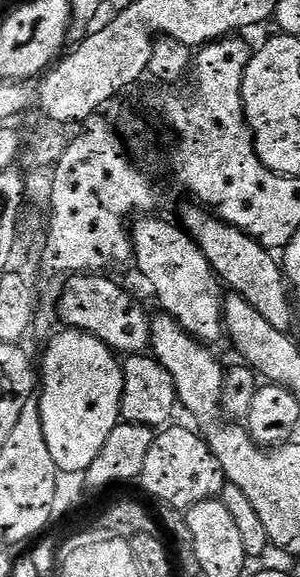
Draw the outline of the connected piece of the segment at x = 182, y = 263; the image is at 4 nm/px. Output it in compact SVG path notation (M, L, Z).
M141 215L132 222L131 236L135 266L137 265L138 271L145 276L146 283L157 292L157 301L165 308L162 310L168 316L174 317L179 327L183 327L183 331L187 331L196 341L202 343L213 343L209 341L224 338L226 336L224 323L226 294L221 293L221 289L223 290L221 278L217 276L211 263L207 263L197 242L185 232L184 228L177 226L176 229L171 222L159 221L155 218L156 216L153 215Z

